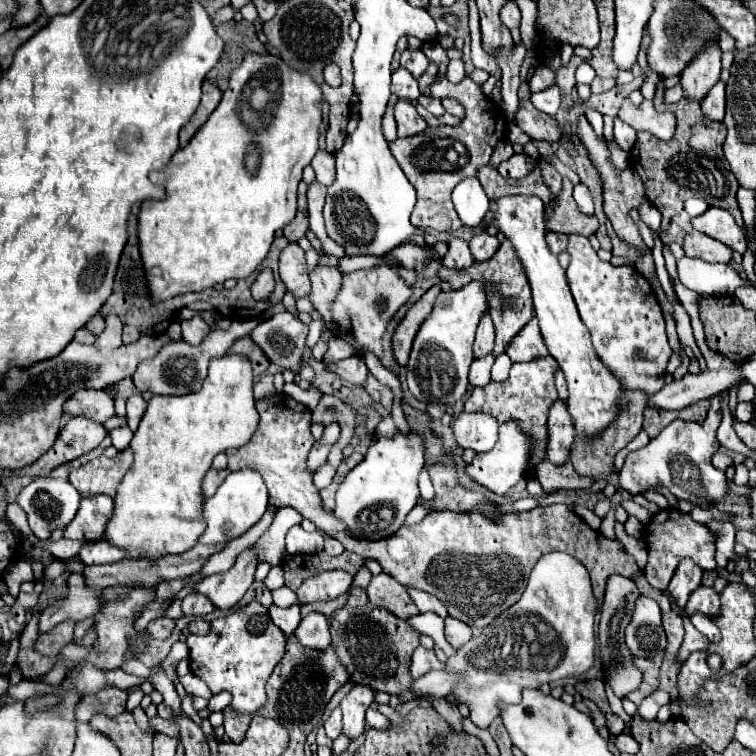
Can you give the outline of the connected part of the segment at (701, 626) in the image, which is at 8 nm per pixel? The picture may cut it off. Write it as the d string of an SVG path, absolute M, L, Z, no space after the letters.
M693 613L689 619L695 625L695 629L701 631L707 639L717 639L717 627L713 627L711 619L707 619L703 613Z

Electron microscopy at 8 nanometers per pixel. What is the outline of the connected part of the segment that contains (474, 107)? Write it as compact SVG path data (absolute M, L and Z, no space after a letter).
M445 75L435 77L431 85L431 95L435 98L453 97L465 107L465 117L459 127L439 125L439 127L427 127L423 133L395 139L389 143L391 153L395 155L399 167L407 175L407 179L417 189L417 205L411 213L411 223L415 227L433 227L437 231L457 231L463 223L457 217L457 211L451 203L451 191L453 187L465 179L477 173L481 165L487 165L493 153L493 147L497 141L505 137L507 121L501 111L501 107L485 97L481 93L481 87L465 77L461 83L451 83Z

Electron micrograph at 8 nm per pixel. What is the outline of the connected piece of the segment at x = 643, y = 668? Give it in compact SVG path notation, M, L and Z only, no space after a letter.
M662 650L655 653L651 659L633 659L633 665L643 673L643 681L633 693L625 695L627 699L631 699L633 703L641 703L641 699L645 699L649 693L653 693L657 689L659 671L664 655L665 651Z

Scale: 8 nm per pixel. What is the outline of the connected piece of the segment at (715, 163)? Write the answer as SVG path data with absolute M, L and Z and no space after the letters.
M659 78L657 86L657 95L653 99L653 103L657 105L657 109L669 109L671 113L677 115L677 131L673 135L671 141L659 141L657 137L649 135L649 133L639 133L637 135L637 143L635 147L629 151L629 167L635 169L641 179L645 181L645 189L647 189L647 199L661 211L663 215L663 223L661 229L665 231L669 227L669 221L673 215L681 213L683 201L687 197L699 197L705 199L711 207L723 207L727 209L735 221L743 227L743 219L741 219L741 211L735 199L735 193L739 189L739 183L735 179L735 175L729 171L729 165L723 157L721 151L707 151L707 153L697 153L687 145L689 139L689 127L695 123L705 123L705 115L701 113L699 101L695 99L681 99L677 103L665 103L665 86L664 79Z

